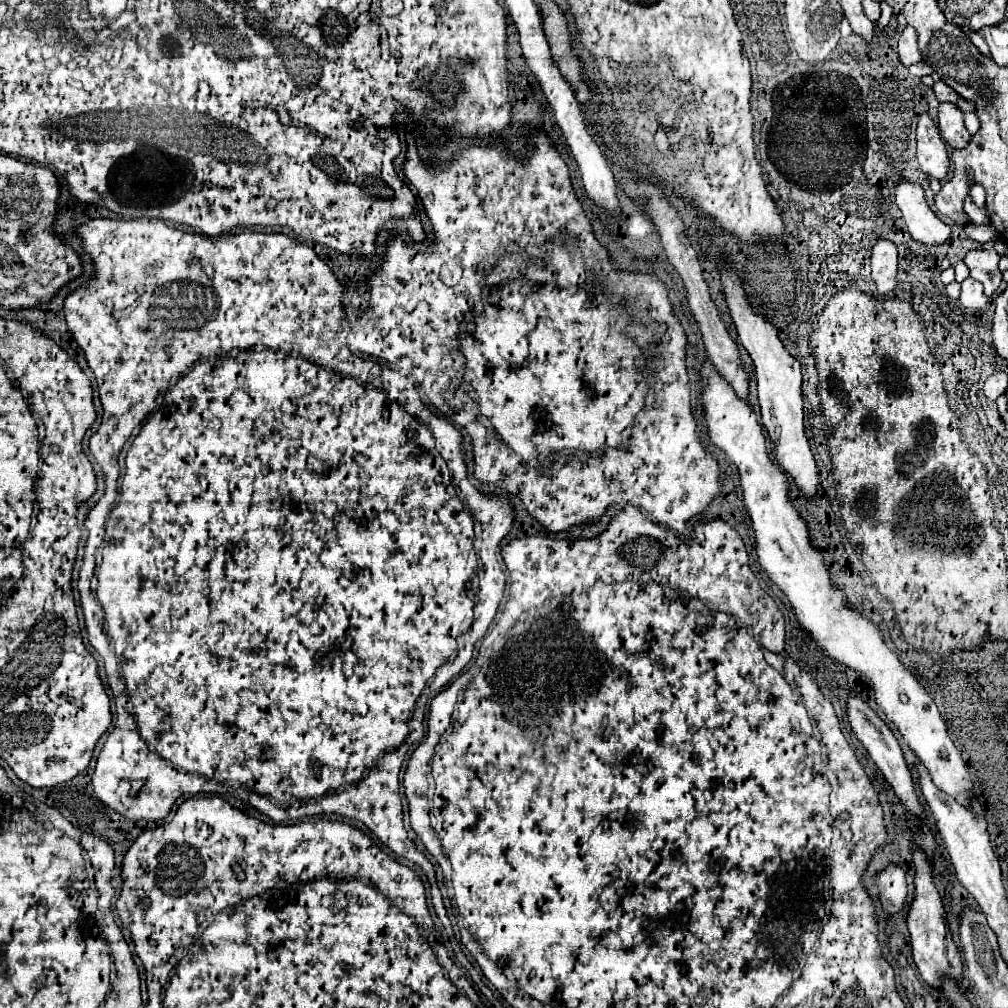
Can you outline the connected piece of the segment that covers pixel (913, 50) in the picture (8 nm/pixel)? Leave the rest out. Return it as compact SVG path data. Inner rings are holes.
M906 26L900 34L900 40L898 40L898 58L904 66L910 66L910 64L916 64L920 62L920 52L918 52L918 44L916 44L916 32L912 26Z

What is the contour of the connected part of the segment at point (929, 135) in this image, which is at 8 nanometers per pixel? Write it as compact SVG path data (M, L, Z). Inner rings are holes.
M924 114L918 122L916 130L916 160L922 168L922 172L930 178L936 178L938 182L944 182L948 172L950 172L950 158L948 150L938 134L938 128L934 126L932 118Z

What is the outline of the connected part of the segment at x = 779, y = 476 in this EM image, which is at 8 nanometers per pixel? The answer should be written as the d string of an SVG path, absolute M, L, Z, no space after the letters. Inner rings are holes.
M710 362L702 366L700 374L704 378L702 400L708 434L710 440L722 452L726 452L740 470L744 504L750 512L752 528L756 532L756 552L760 566L770 576L770 580L788 596L800 626L808 634L812 634L812 640L832 660L838 660L860 674L862 684L872 692L878 708L898 728L904 742L926 766L932 782L942 792L956 798L956 802L968 808L968 794L974 792L974 786L966 764L960 758L960 752L948 736L946 724L940 718L936 704L914 678L914 674L906 670L898 656L886 646L880 626L868 620L868 616L856 610L852 604L848 604L844 590L830 580L822 550L814 546L804 518L790 502L788 476L780 470L780 466L770 458L766 450L766 438L756 414L744 402L738 402L736 394L732 394L732 388L724 382L724 378L720 378L720 372L714 370ZM942 748L948 752L948 758L940 758Z

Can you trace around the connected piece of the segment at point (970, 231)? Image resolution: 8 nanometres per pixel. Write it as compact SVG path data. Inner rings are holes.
M970 222L964 226L964 231L970 239L980 244L994 241L998 237L998 232L990 223L979 225Z

